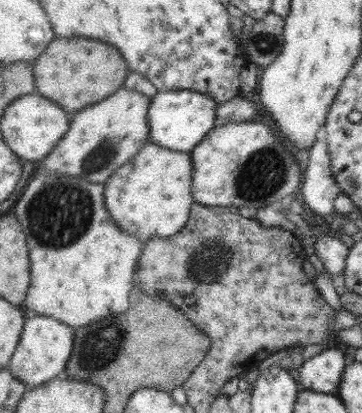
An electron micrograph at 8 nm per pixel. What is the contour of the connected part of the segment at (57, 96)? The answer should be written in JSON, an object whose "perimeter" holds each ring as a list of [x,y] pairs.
{"perimeter":[[[57,38],[34,62],[33,77],[35,77],[36,93],[57,103],[70,116],[84,106],[100,102],[114,94],[118,88],[124,86],[124,81],[129,74],[127,61],[112,44],[87,40],[87,38],[69,38],[69,40]]]}

